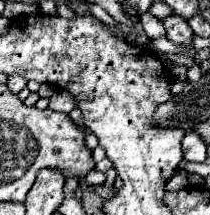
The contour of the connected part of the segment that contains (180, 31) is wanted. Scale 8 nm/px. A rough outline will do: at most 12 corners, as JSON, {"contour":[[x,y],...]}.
{"contour":[[179,16],[163,18],[171,42],[191,44],[193,30]]}

